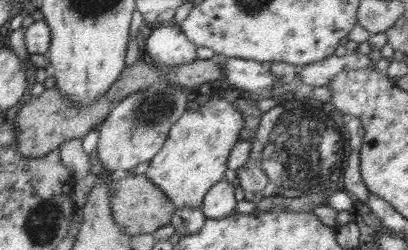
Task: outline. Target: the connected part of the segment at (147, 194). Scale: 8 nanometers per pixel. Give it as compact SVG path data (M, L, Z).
M145 174L127 175L125 178L112 181L109 185L110 207L114 221L124 234L154 234L158 229L171 223L175 205L158 189Z

